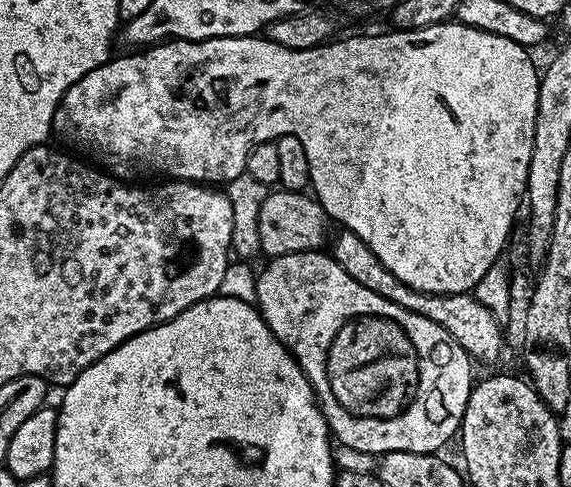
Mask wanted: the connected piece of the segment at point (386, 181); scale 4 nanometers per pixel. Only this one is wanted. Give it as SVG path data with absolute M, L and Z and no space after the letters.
M457 20L442 21L440 25L430 25L420 29L395 29L391 33L379 33L376 37L347 37L344 41L328 40L311 49L290 49L273 43L263 35L250 37L211 37L208 41L181 41L167 39L156 43L146 51L131 51L128 57L112 56L110 61L89 71L59 101L55 112L56 134L60 133L75 145L84 145L89 152L107 161L106 168L120 179L131 179L135 165L139 169L152 169L153 172L167 173L171 179L190 179L196 183L219 183L222 177L235 177L247 167L247 108L251 101L259 105L259 114L251 125L263 135L292 133L301 139L305 155L309 155L311 172L310 188L317 194L328 218L335 217L342 228L355 233L385 263L387 270L401 283L426 293L471 293L485 271L493 267L502 257L503 248L511 237L515 216L521 213L521 202L527 192L529 179L529 159L533 155L533 127L537 119L537 95L539 94L540 70L535 70L526 48L513 39L501 35L489 35L489 31L477 31L477 27L465 27Z

